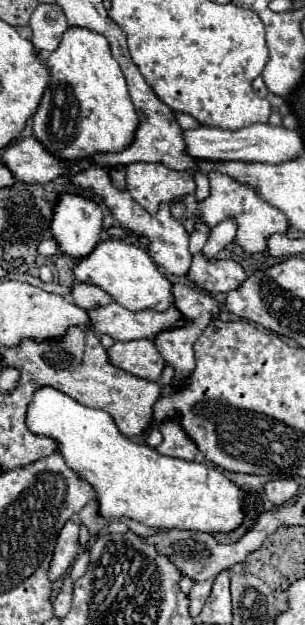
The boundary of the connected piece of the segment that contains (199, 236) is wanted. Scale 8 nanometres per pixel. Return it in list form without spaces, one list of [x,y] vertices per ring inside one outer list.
[[[196,221],[196,231],[190,235],[190,247],[188,247],[190,253],[192,255],[200,253],[202,247],[204,247],[204,243],[206,243],[206,239],[208,239],[208,227],[202,225],[200,221]]]

